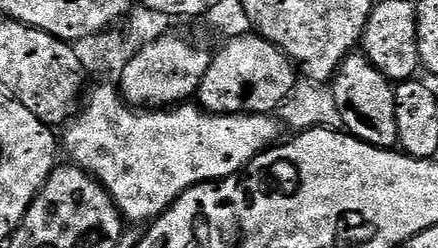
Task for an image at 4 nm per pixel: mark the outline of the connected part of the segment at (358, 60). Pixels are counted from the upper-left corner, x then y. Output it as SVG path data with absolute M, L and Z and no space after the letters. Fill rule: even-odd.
M352 54L343 59L329 87L341 112L343 128L350 135L378 148L394 149L398 145L396 85L387 80L367 56Z

